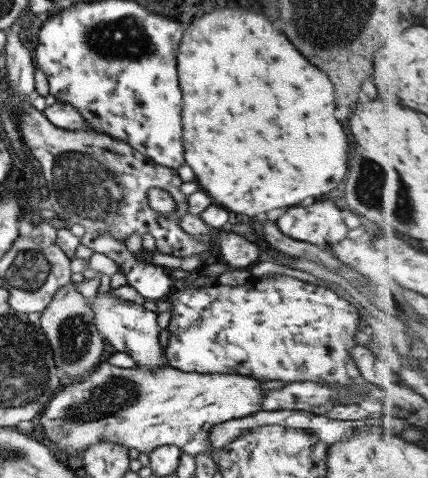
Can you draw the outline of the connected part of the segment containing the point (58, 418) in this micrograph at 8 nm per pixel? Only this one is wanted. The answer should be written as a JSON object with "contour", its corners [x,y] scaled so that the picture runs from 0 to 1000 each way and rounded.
{"contour":[[[236,755],[224,764],[220,774],[201,782],[201,787],[166,797],[150,797],[147,805],[136,814],[140,820],[121,828],[121,837],[112,841],[112,849],[98,858],[93,864],[93,874],[89,874],[89,893],[98,897],[98,908],[103,918],[114,927],[121,925],[145,950],[154,954],[173,954],[182,946],[196,946],[206,933],[224,929],[224,925],[266,925],[266,929],[280,929],[290,933],[297,941],[320,941],[322,946],[348,948],[360,941],[367,933],[379,933],[379,929],[402,929],[402,933],[414,933],[425,948],[435,948],[449,956],[463,948],[486,948],[491,958],[505,948],[505,941],[491,933],[486,925],[488,902],[505,889],[530,879],[542,879],[549,874],[561,874],[568,870],[579,870],[607,856],[607,835],[612,835],[612,822],[617,814],[607,812],[607,801],[617,795],[598,795],[598,791],[584,791],[584,787],[561,787],[561,782],[463,782],[463,778],[421,778],[411,770],[402,770],[393,762],[379,766],[379,770],[360,770],[360,778],[350,774],[332,774],[332,770],[276,770],[264,762],[252,762],[250,755]]]}

